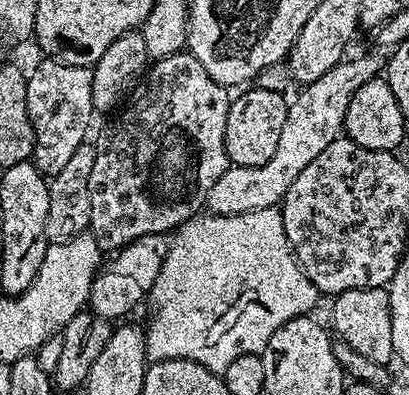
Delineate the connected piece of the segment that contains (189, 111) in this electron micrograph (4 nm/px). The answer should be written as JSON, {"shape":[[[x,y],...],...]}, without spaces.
{"shape":[[[189,51],[174,53],[171,57],[157,58],[149,66],[141,89],[142,94],[126,110],[123,108],[117,114],[117,116],[119,115],[118,121],[112,122],[110,130],[103,135],[102,142],[97,142],[94,151],[94,162],[92,163],[92,175],[88,175],[88,203],[92,203],[92,215],[90,216],[88,231],[94,236],[99,250],[102,251],[106,251],[106,249],[117,251],[133,241],[140,241],[142,236],[152,235],[153,233],[166,235],[177,229],[179,225],[195,216],[205,206],[206,196],[212,190],[212,185],[232,165],[230,158],[226,155],[226,124],[228,123],[228,111],[232,100],[231,90],[225,85],[216,83],[216,79],[212,79],[212,75],[208,75],[208,71],[204,71],[202,64]]]}

